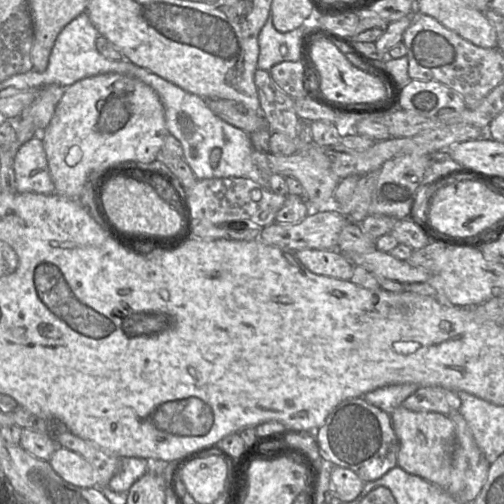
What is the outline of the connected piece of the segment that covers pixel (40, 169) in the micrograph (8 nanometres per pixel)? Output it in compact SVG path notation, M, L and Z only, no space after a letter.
M40 136L25 142L16 152L13 161L17 192L52 194L52 181L46 153Z

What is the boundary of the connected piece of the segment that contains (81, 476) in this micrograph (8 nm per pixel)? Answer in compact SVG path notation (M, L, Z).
M57 445L48 462L65 481L83 488L96 487L93 467L80 454Z

